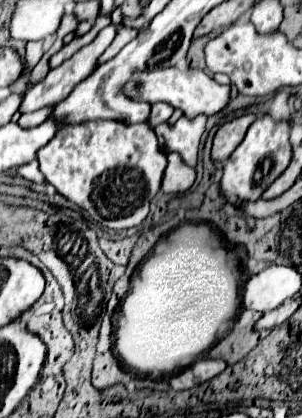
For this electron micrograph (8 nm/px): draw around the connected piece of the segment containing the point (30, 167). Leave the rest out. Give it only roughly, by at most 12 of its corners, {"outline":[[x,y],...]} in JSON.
{"outline":[[37,159],[21,166],[18,174],[30,181],[44,179]]}

